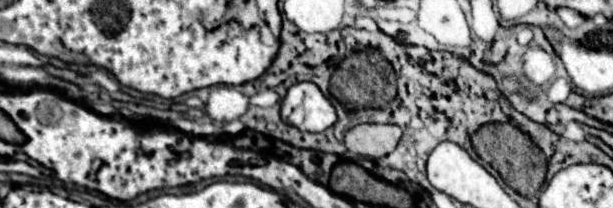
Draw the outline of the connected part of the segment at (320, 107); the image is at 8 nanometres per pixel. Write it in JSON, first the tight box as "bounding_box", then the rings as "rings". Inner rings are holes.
{"bounding_box":[281,82,337,132],"rings":[[[299,82],[299,84],[293,84],[293,86],[291,86],[289,90],[287,90],[287,94],[285,94],[285,98],[281,100],[281,118],[283,118],[283,122],[287,122],[287,124],[293,124],[293,126],[297,126],[297,128],[299,128],[301,132],[323,132],[323,130],[327,130],[327,128],[331,128],[331,126],[333,126],[333,124],[337,122],[337,114],[335,114],[335,108],[333,108],[333,104],[331,104],[331,102],[329,102],[329,100],[327,100],[327,98],[325,98],[323,94],[321,94],[321,90],[319,90],[319,88],[317,88],[315,84],[311,84],[311,82]],[[295,110],[301,110],[301,122],[299,122],[299,124],[293,124],[293,122],[291,122],[291,116],[293,116],[293,112],[295,112]]]}

